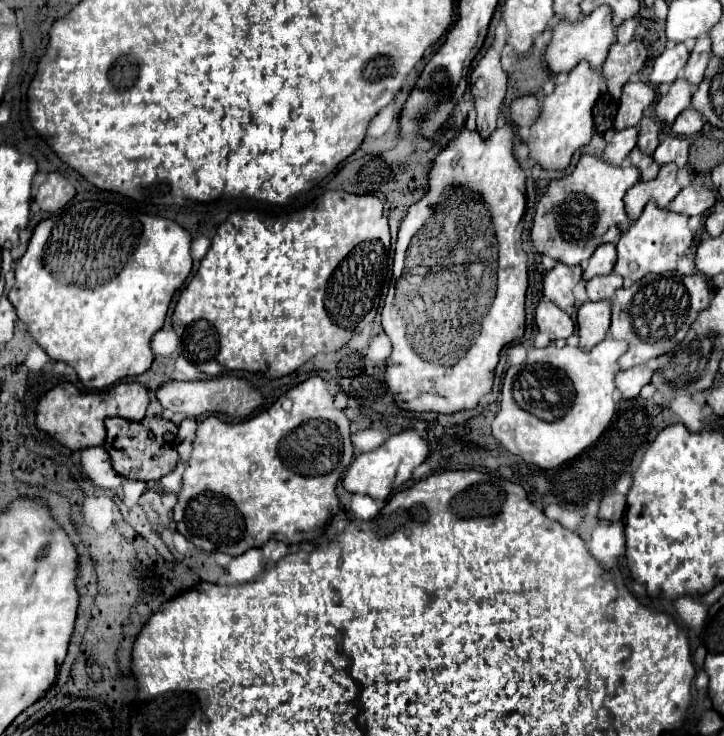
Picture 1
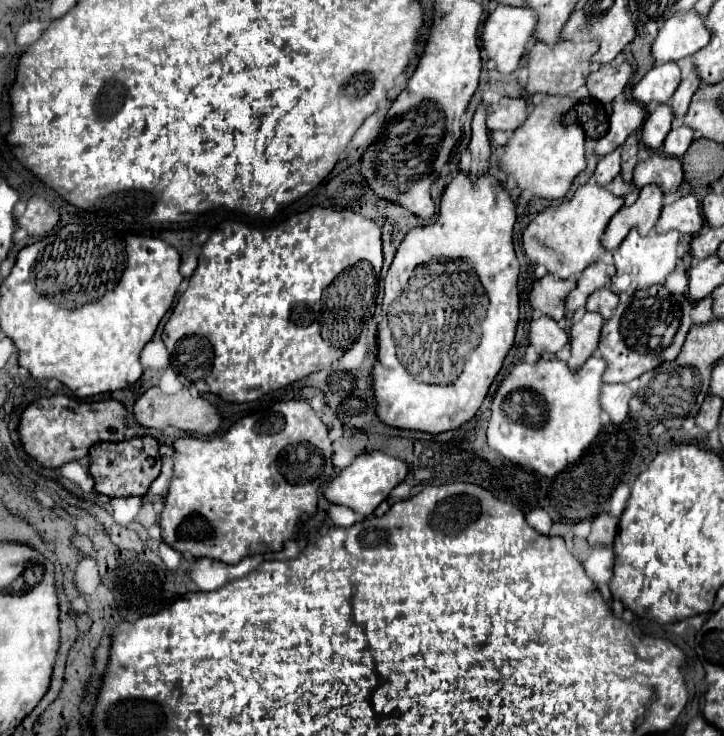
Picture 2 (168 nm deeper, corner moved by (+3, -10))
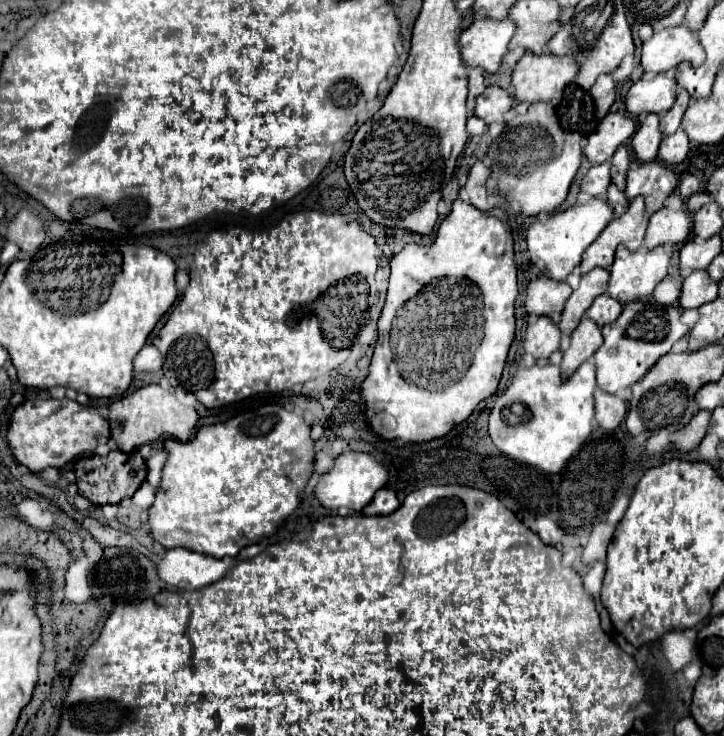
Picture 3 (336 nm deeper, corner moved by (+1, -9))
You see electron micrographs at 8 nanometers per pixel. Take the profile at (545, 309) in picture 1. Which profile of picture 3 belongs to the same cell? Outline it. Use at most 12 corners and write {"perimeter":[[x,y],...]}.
{"perimeter":[[549,317],[527,327],[523,349],[549,359],[559,349],[559,327]]}

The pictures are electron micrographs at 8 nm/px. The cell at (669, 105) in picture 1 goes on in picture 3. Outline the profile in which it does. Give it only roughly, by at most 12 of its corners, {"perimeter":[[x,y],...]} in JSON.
{"perimeter":[[647,115],[631,139],[641,163],[655,161],[663,135],[659,115]]}

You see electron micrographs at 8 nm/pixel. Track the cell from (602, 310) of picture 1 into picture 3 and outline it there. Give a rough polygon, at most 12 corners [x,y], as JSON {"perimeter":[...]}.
{"perimeter":[[583,317],[561,361],[563,379],[601,347],[597,323]]}

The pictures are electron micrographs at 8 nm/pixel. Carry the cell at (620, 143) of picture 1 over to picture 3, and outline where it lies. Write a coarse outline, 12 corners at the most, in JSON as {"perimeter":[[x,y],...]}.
{"perimeter":[[609,163],[593,165],[581,179],[581,195],[605,199]]}

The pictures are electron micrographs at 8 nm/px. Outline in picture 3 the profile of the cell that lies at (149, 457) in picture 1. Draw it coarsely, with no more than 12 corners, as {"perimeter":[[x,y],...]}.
{"perimeter":[[139,451],[75,463],[79,495],[93,505],[131,497],[147,477]]}

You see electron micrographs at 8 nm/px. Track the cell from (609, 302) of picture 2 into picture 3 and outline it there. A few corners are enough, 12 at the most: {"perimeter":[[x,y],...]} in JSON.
{"perimeter":[[601,295],[589,307],[587,317],[597,325],[613,323],[623,305]]}

